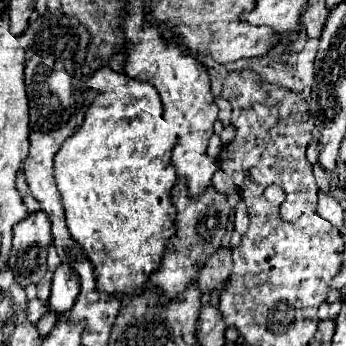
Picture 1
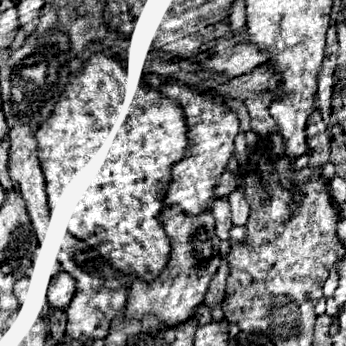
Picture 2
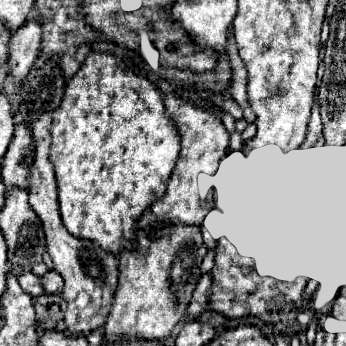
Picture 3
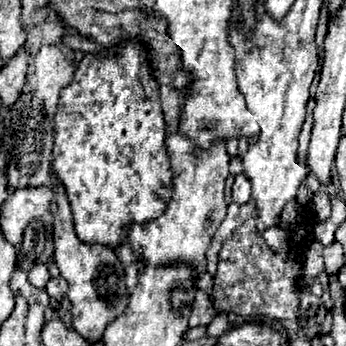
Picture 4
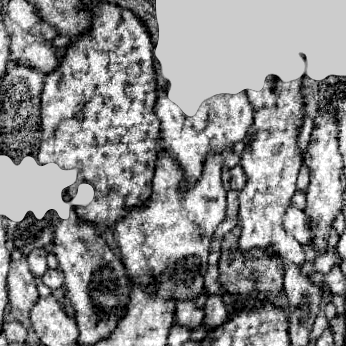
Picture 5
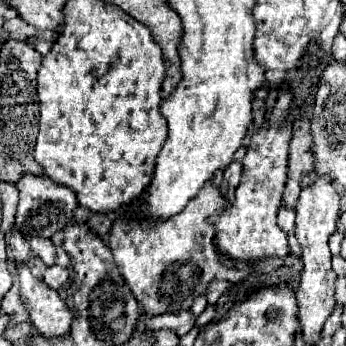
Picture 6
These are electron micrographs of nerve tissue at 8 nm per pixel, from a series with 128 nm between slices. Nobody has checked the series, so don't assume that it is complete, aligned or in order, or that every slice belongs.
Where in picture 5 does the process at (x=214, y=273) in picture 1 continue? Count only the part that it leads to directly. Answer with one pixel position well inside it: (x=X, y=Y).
(x=188, y=316)

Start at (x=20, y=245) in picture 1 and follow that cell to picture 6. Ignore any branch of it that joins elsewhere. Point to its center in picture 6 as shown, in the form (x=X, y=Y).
(x=44, y=208)

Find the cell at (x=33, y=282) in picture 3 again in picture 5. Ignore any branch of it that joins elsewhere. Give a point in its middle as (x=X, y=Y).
(x=38, y=261)

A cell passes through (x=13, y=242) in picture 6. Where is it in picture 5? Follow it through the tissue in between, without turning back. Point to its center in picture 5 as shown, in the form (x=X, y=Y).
(x=23, y=291)

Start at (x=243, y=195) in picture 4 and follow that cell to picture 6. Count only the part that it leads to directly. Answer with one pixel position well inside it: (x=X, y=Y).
(x=233, y=173)

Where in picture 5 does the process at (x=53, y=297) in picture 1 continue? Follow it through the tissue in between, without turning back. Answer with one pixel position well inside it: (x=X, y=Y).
(x=54, y=279)

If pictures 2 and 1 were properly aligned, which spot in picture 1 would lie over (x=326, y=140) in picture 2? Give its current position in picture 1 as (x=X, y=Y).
(x=309, y=131)

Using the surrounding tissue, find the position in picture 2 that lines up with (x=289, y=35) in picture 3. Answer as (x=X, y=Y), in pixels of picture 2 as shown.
(x=298, y=40)

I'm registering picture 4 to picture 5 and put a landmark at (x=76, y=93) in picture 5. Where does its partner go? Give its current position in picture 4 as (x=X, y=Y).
(x=82, y=99)

